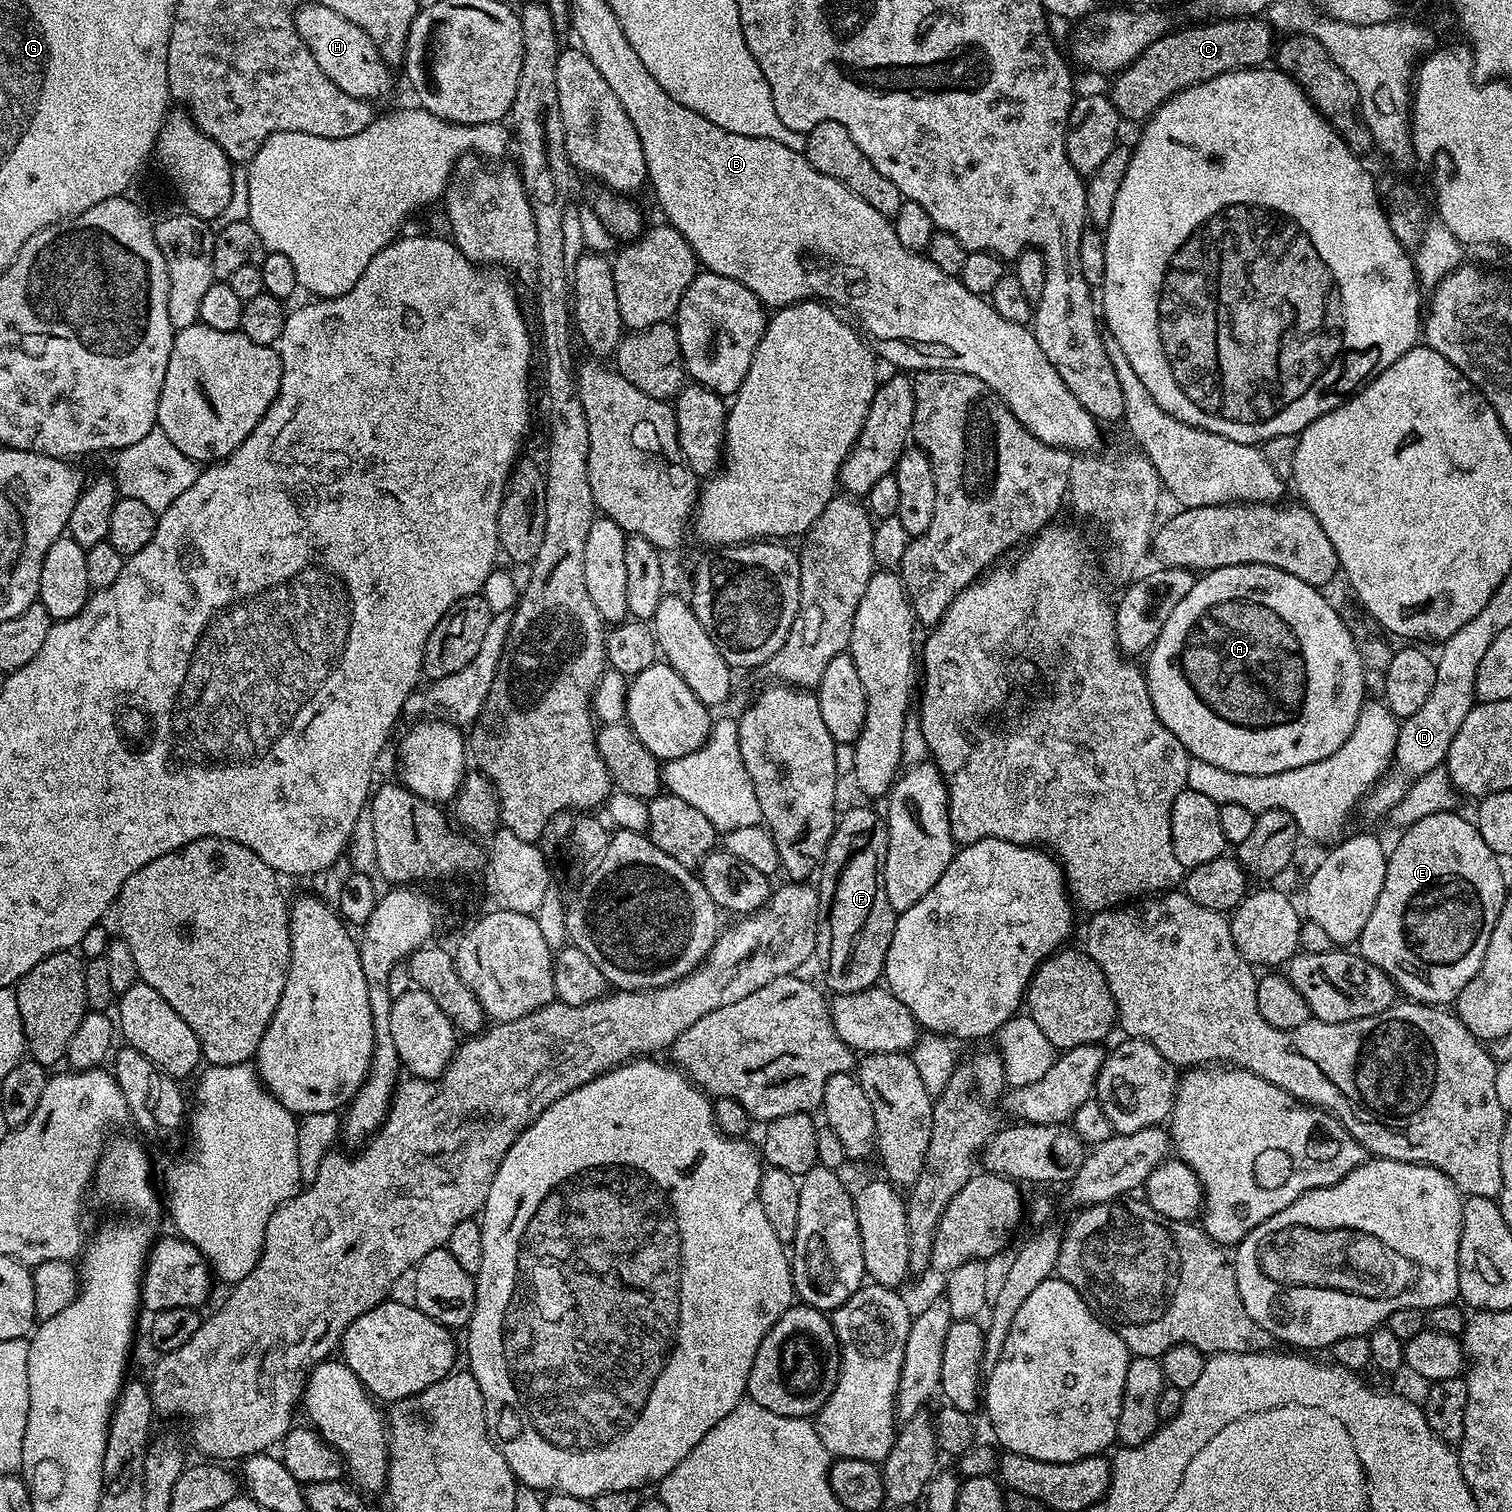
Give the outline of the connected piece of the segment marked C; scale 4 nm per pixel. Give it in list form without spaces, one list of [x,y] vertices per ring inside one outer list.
[[[1216,18],[1211,22],[1196,22],[1185,32],[1170,30],[1115,77],[1116,85],[1110,89],[1114,106],[1125,121],[1147,121],[1171,96],[1184,88],[1239,68],[1267,65],[1278,44],[1277,37],[1272,35],[1274,29],[1264,18]]]

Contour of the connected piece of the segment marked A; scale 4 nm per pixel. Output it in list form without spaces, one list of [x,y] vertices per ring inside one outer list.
[[[1243,564],[1203,573],[1190,594],[1186,594],[1186,598],[1174,606],[1170,618],[1166,618],[1162,626],[1159,638],[1147,653],[1146,675],[1150,700],[1154,702],[1154,710],[1162,726],[1166,726],[1166,730],[1170,730],[1170,734],[1182,742],[1189,757],[1211,762],[1234,774],[1282,774],[1286,770],[1298,770],[1298,766],[1310,766],[1310,762],[1322,762],[1322,758],[1330,758],[1330,754],[1334,754],[1334,750],[1338,750],[1338,746],[1350,738],[1350,730],[1354,730],[1354,722],[1358,722],[1358,714],[1366,699],[1364,667],[1358,646],[1344,625],[1343,615],[1338,608],[1336,612],[1335,606],[1324,594],[1321,589],[1302,582],[1302,578],[1294,578],[1294,574],[1286,574],[1282,570],[1261,564]]]

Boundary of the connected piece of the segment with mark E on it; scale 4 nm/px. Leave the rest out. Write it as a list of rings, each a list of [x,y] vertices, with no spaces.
[[[1456,810],[1430,814],[1418,822],[1407,825],[1400,836],[1400,841],[1388,852],[1388,865],[1386,866],[1386,882],[1382,882],[1382,894],[1378,894],[1378,902],[1374,902],[1374,910],[1370,910],[1370,919],[1366,926],[1362,926],[1362,934],[1358,941],[1358,951],[1378,970],[1382,970],[1395,982],[1397,989],[1404,992],[1409,1001],[1417,1004],[1430,1004],[1433,1006],[1451,1005],[1457,998],[1460,991],[1478,974],[1478,966],[1482,966],[1482,958],[1486,954],[1486,942],[1490,942],[1490,934],[1494,930],[1494,922],[1498,922],[1498,914],[1504,905],[1506,889],[1504,889],[1504,872],[1500,869],[1501,861],[1486,846],[1482,834],[1478,834],[1475,823],[1464,816],[1459,816]]]

